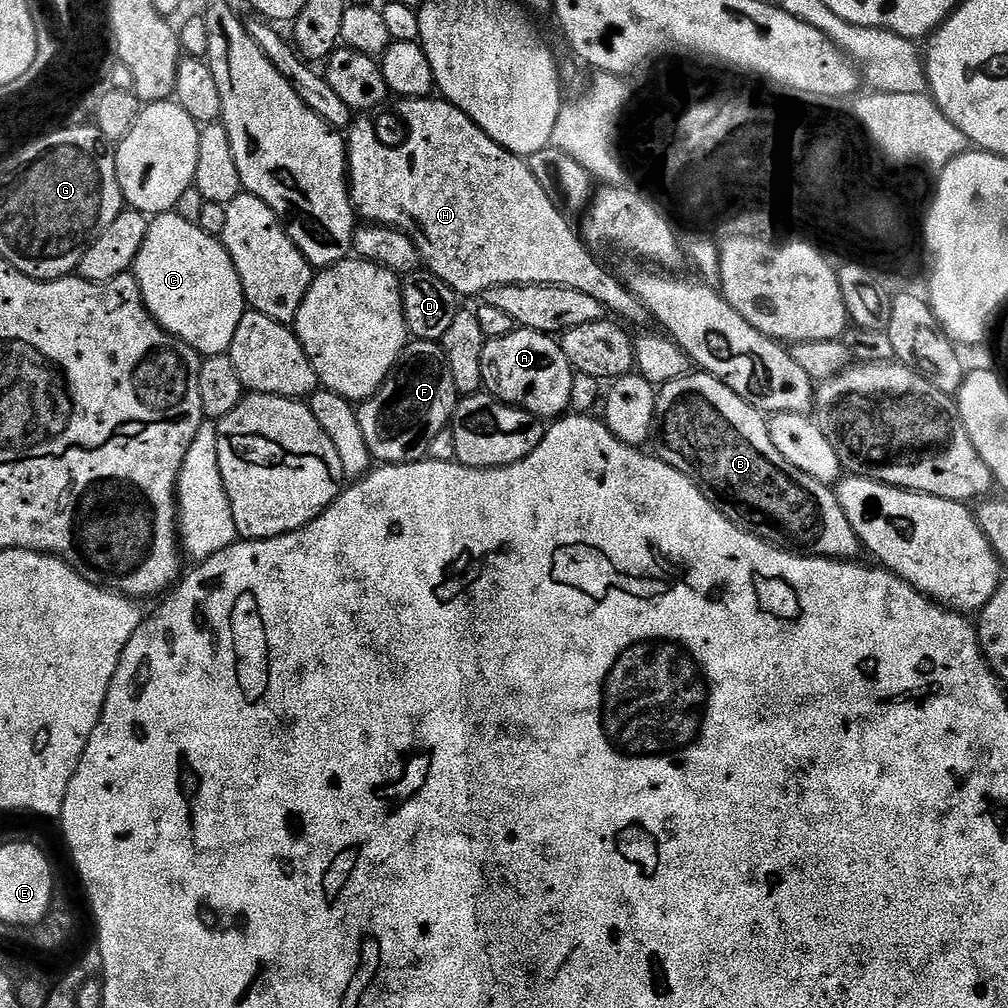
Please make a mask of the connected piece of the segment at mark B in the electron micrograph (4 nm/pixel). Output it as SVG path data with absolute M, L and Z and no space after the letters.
M696 370L687 376L678 378L674 382L659 385L656 393L654 444L655 440L655 455L665 460L670 466L674 466L674 470L686 474L686 478L693 480L698 486L698 490L702 490L704 497L723 516L730 518L730 522L737 524L743 532L754 534L760 540L764 540L768 544L775 544L778 548L795 550L806 556L826 556L830 560L856 560L859 557L859 552L862 552L860 539L854 534L854 530L850 526L850 522L838 502L835 491L829 485L810 478L810 474L802 474L802 470L798 470L798 466L793 466L791 462L786 462L786 458L782 458L781 452L774 447L774 442L770 442L770 430L768 429L768 420L765 413L758 411L754 406L750 406L742 398L738 398L738 394L734 394L734 390L730 390L730 386L722 383L717 376L711 376L708 372Z

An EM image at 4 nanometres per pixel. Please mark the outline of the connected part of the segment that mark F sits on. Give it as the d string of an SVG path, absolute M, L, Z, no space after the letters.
M413 339L402 350L398 362L382 382L382 386L370 399L357 407L358 426L362 426L362 438L370 450L373 461L380 464L412 464L428 455L430 438L452 423L452 415L458 403L458 393L454 386L454 374L446 362L446 354L435 340Z

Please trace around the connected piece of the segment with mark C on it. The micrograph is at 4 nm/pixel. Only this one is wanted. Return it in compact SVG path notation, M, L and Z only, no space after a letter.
M175 211L162 212L148 225L134 275L148 312L169 334L186 342L201 357L227 353L244 317L246 301L238 270L217 237L206 234L199 223L186 222Z

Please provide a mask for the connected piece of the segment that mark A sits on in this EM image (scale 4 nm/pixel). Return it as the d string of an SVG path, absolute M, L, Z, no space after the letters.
M518 326L502 338L484 341L482 378L487 395L539 416L545 422L555 421L571 409L573 375L572 363L566 358L555 335Z

